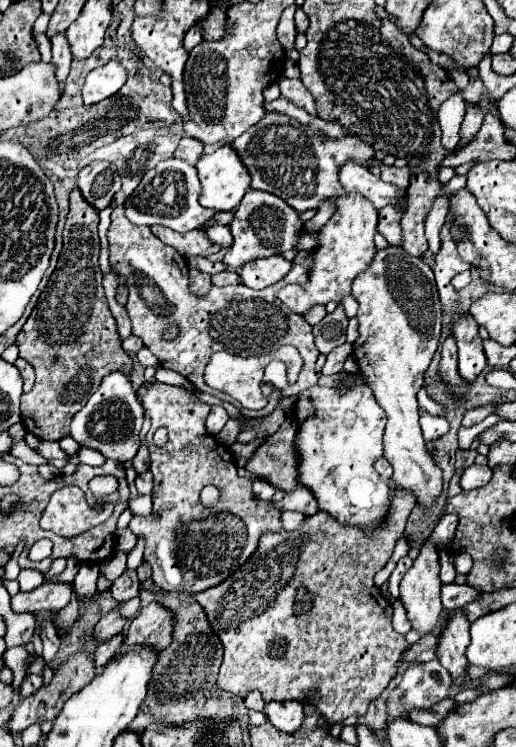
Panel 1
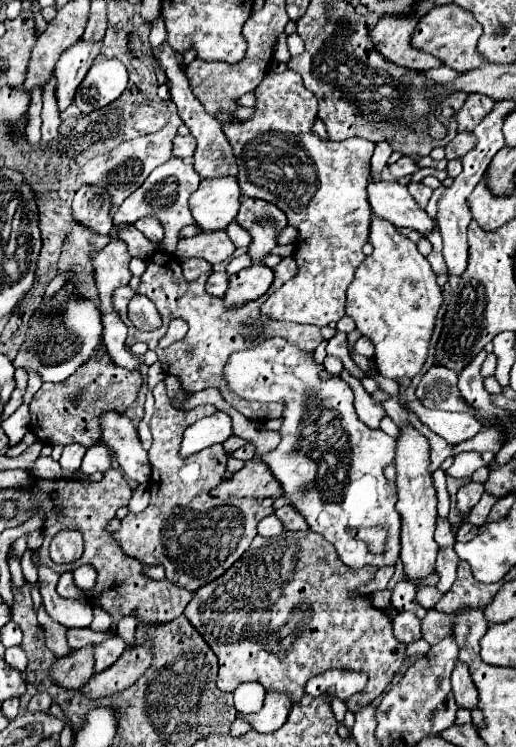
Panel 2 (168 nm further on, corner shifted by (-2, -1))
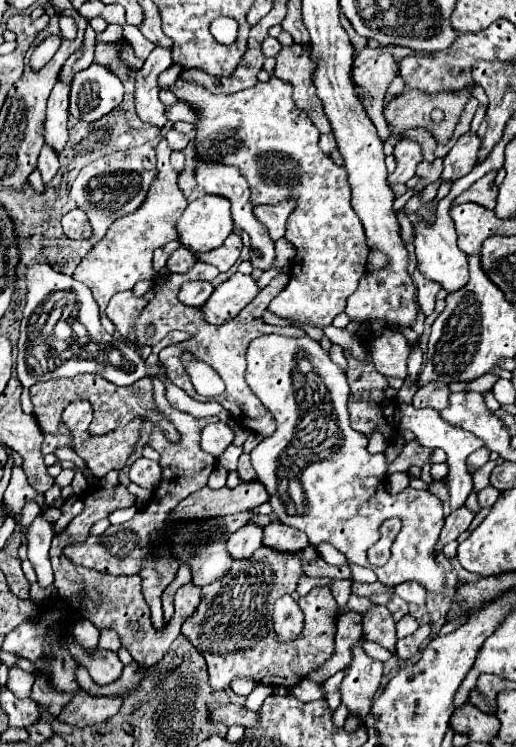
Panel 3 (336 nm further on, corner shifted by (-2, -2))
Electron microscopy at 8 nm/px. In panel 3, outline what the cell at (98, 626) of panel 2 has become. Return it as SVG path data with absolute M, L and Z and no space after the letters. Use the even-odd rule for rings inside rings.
M103 630L101 632L101 638L99 638L99 648L103 650L113 650L113 652L117 652L119 648L121 648L121 642L119 642L119 638L117 638L117 634L113 634L111 630Z

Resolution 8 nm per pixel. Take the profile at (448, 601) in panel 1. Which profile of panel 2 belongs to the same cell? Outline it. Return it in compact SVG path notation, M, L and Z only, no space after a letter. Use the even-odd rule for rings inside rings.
M419 587L415 599L419 605L429 609L429 607L435 607L441 601L441 597L443 597L443 593L437 587Z

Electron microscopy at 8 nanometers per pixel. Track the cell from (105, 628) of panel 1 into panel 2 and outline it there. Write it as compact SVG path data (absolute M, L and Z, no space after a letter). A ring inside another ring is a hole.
M85 645L81 649L75 649L71 655L61 657L51 669L53 681L67 689L83 687L93 675L93 665L95 665L93 651L95 645Z

